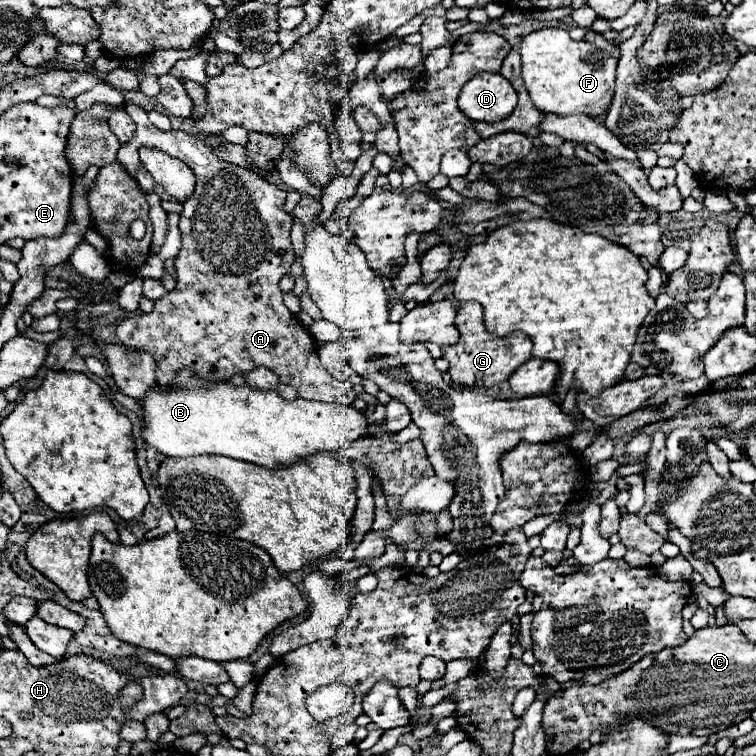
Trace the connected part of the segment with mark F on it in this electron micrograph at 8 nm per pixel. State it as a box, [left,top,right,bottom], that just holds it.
[520,29,618,119]

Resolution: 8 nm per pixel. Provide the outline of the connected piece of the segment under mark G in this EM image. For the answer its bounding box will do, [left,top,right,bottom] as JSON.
[442,301,532,387]

